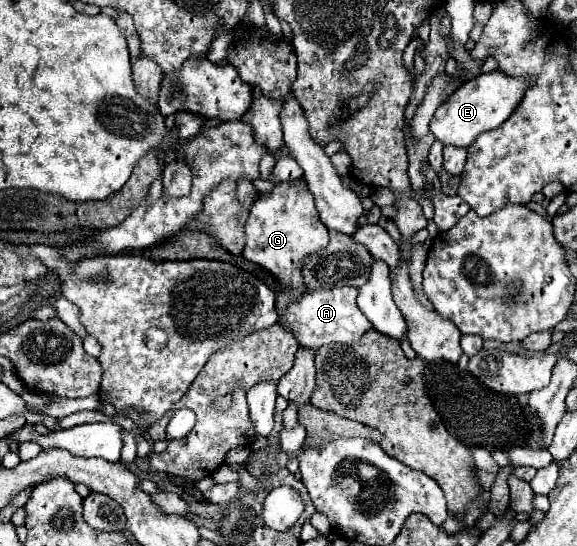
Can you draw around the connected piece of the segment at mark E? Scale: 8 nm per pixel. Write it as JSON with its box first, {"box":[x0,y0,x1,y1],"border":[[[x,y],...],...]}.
{"box":[430,71,528,147],"border":[[[490,71],[482,73],[476,79],[470,79],[464,83],[464,87],[458,87],[446,103],[442,103],[432,121],[430,121],[430,131],[438,141],[444,145],[454,145],[454,147],[468,147],[476,141],[476,137],[484,131],[492,131],[500,127],[514,111],[518,101],[522,99],[528,83],[522,79],[510,79],[508,75],[500,75],[500,71]]]}

